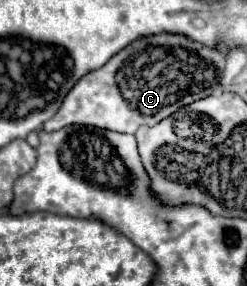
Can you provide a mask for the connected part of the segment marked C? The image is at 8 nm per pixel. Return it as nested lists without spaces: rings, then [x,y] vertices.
[[[157,33],[139,37],[115,53],[103,67],[83,75],[65,95],[59,111],[43,123],[45,131],[65,125],[91,125],[99,129],[135,133],[141,125],[155,125],[177,109],[209,97],[225,69],[227,53],[211,49],[185,35]]]

